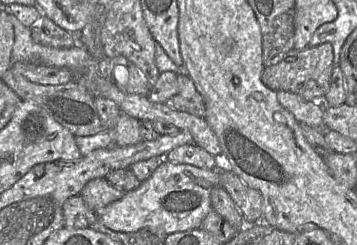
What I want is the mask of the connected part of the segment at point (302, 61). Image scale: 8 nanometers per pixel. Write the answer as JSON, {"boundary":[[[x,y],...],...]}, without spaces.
{"boundary":[[[323,43],[318,46],[308,46],[303,50],[292,49],[286,53],[279,53],[271,60],[271,65],[266,66],[261,74],[262,82],[270,89],[274,91],[284,90],[292,92],[302,96],[306,100],[313,101],[314,103],[319,103],[319,101],[324,99],[327,93],[330,82],[331,75],[334,67],[334,53],[333,46],[330,43]]]}

